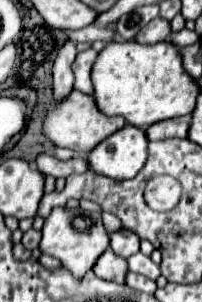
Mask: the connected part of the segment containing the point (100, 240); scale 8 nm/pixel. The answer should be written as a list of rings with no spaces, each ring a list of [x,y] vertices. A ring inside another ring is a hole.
[[[67,206],[53,208],[53,212],[49,214],[49,218],[43,224],[41,234],[43,234],[43,238],[41,238],[39,250],[47,256],[57,258],[61,262],[61,266],[67,268],[75,278],[83,278],[95,266],[99,256],[109,248],[109,234],[103,228],[101,214],[99,212],[83,212],[81,208],[79,210],[71,210]],[[75,218],[89,218],[87,228],[85,230],[73,230]]]

